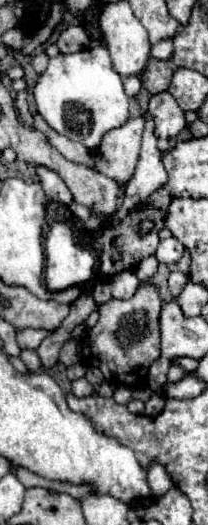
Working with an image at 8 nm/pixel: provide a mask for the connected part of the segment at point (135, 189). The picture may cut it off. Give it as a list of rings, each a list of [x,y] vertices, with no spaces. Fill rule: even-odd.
[[[145,114],[147,124],[143,132],[143,146],[141,146],[141,164],[137,164],[133,176],[127,184],[127,196],[121,206],[121,214],[125,216],[135,204],[142,202],[155,190],[159,190],[167,180],[165,166],[161,164],[161,152],[157,150],[157,138],[153,134],[153,120],[149,114]]]

